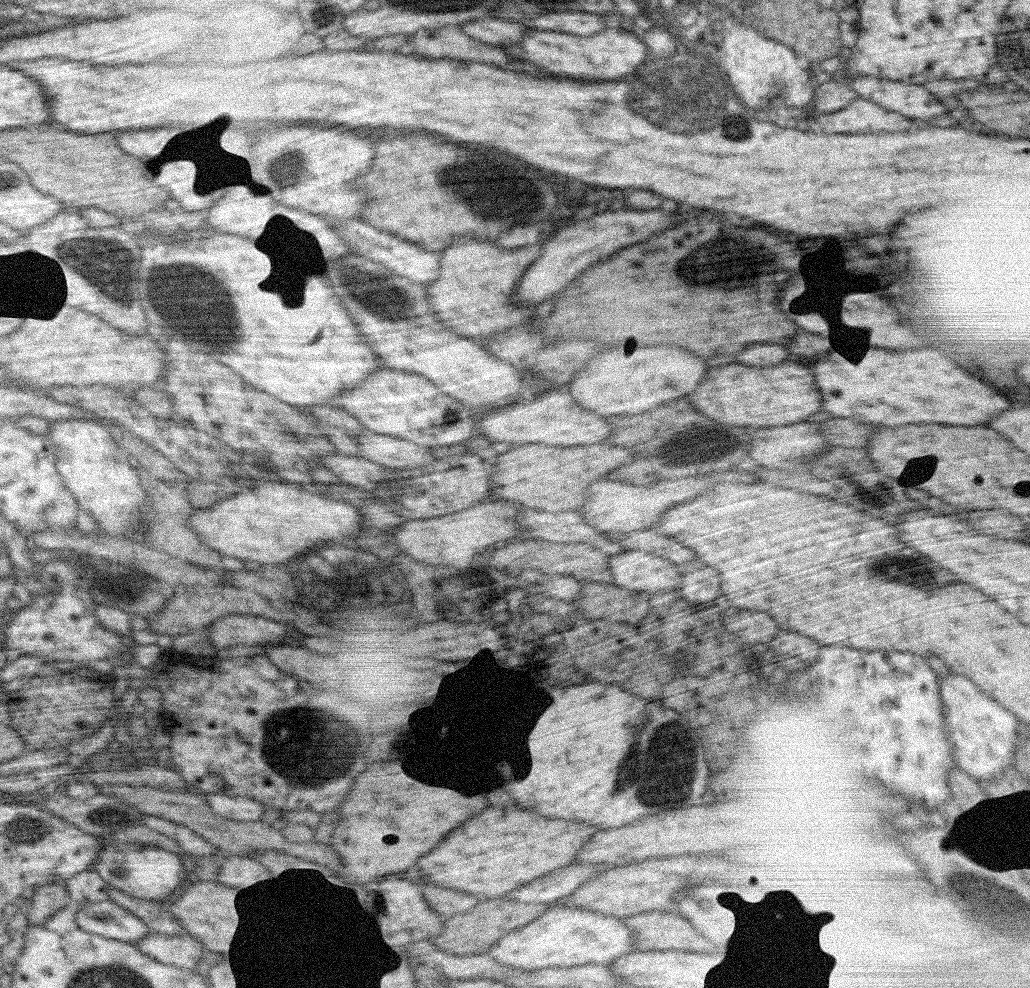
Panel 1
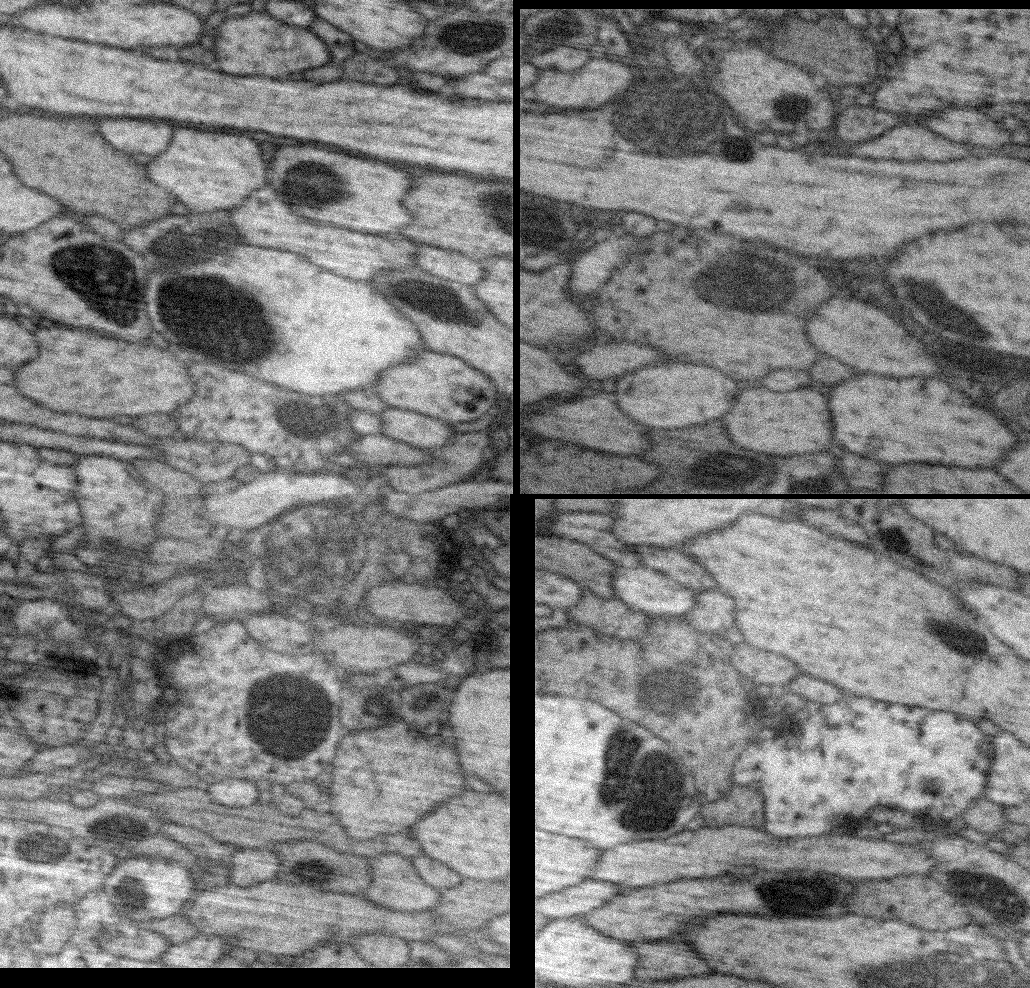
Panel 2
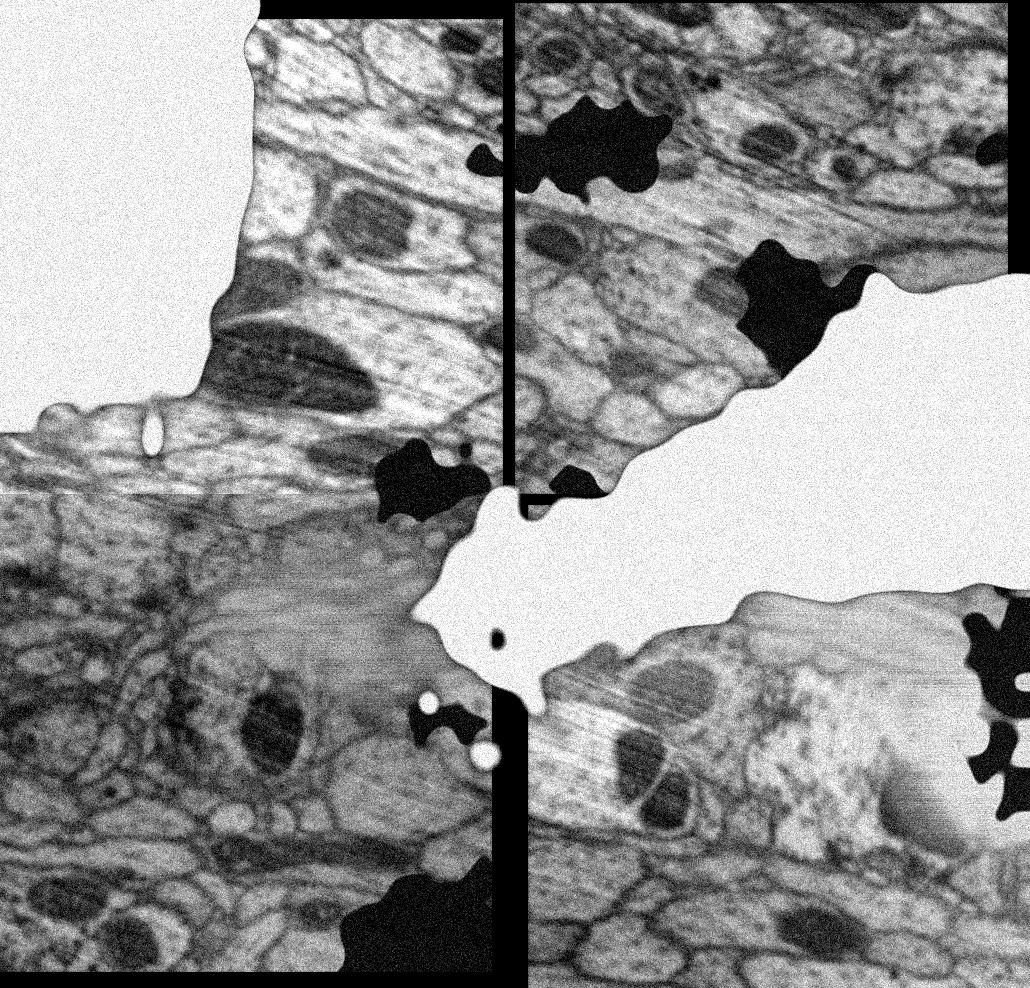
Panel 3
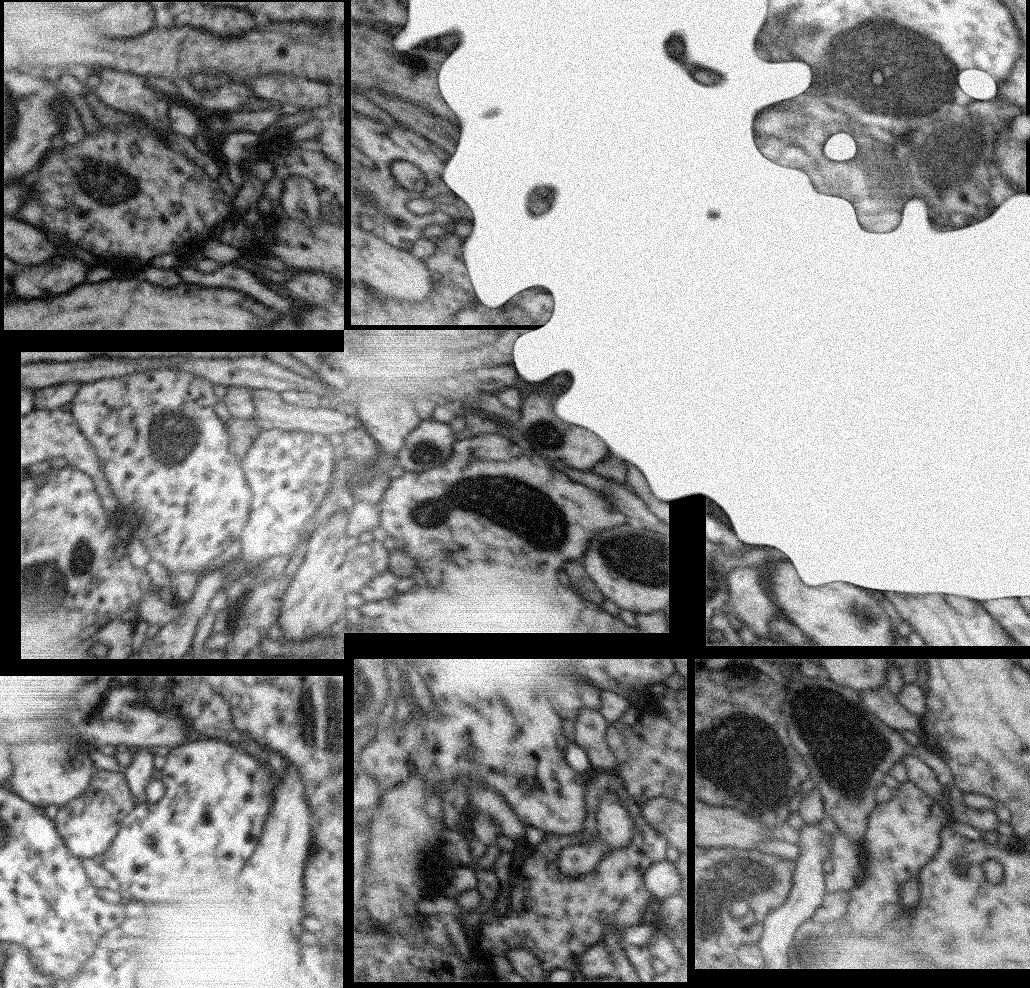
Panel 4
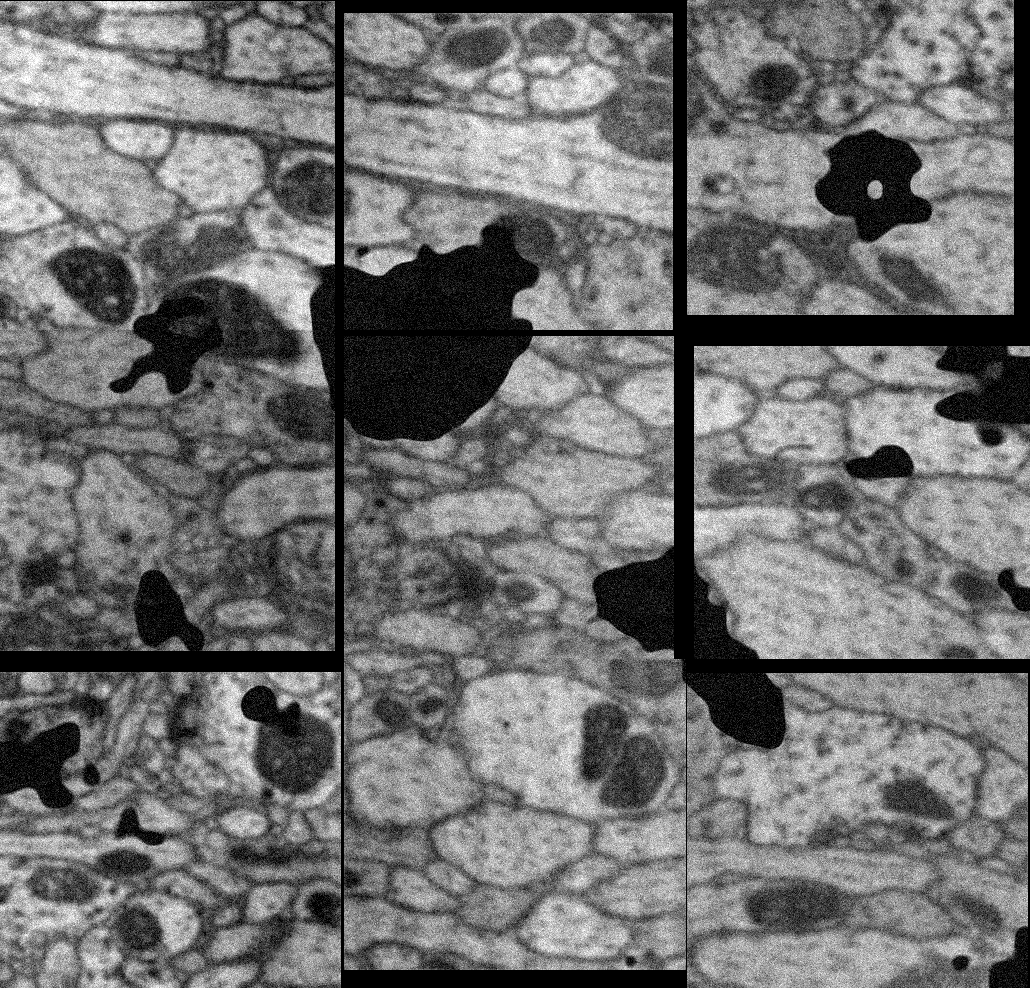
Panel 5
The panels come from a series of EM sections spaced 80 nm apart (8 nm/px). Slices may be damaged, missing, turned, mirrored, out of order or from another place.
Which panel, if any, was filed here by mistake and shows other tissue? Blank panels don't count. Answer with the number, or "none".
4

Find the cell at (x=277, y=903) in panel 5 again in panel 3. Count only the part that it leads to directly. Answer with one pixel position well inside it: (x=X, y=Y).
(x=257, y=901)

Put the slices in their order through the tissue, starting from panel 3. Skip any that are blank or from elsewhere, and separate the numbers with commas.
3, 5, 2, 1

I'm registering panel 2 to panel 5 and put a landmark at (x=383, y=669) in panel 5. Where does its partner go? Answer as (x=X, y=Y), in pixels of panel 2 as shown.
(x=379, y=667)

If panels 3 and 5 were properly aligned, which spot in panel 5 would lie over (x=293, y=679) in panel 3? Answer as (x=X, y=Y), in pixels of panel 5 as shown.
(x=320, y=713)

